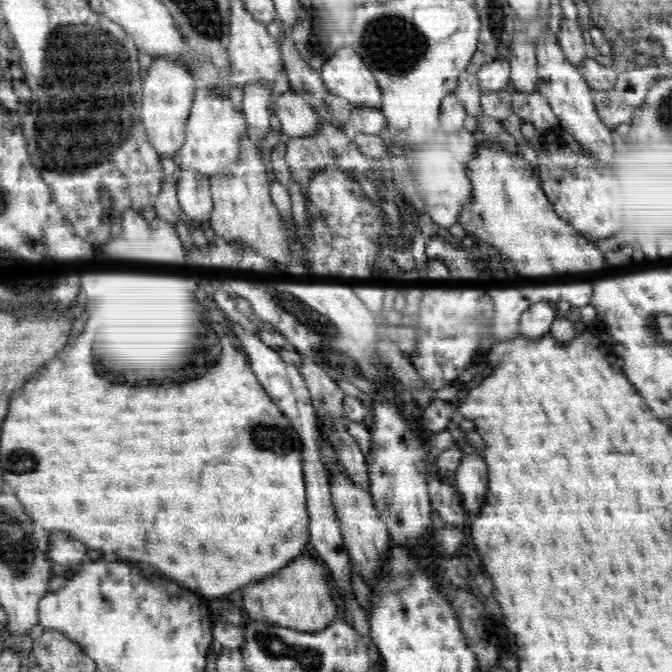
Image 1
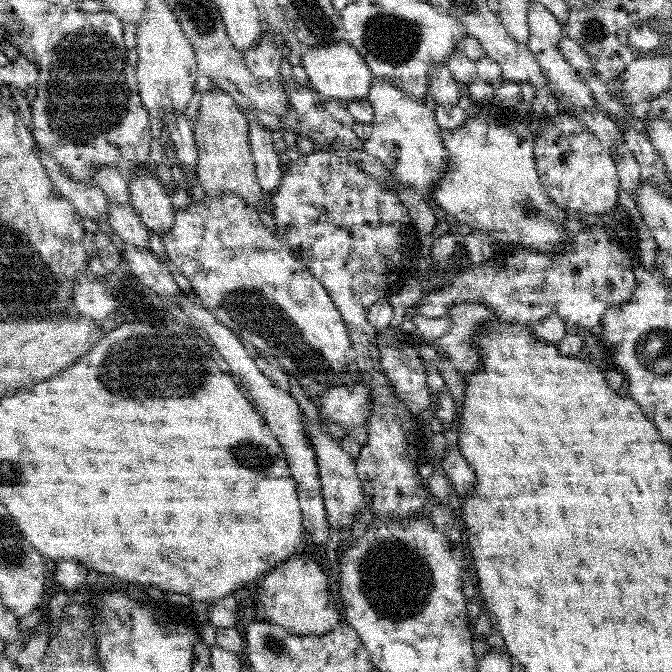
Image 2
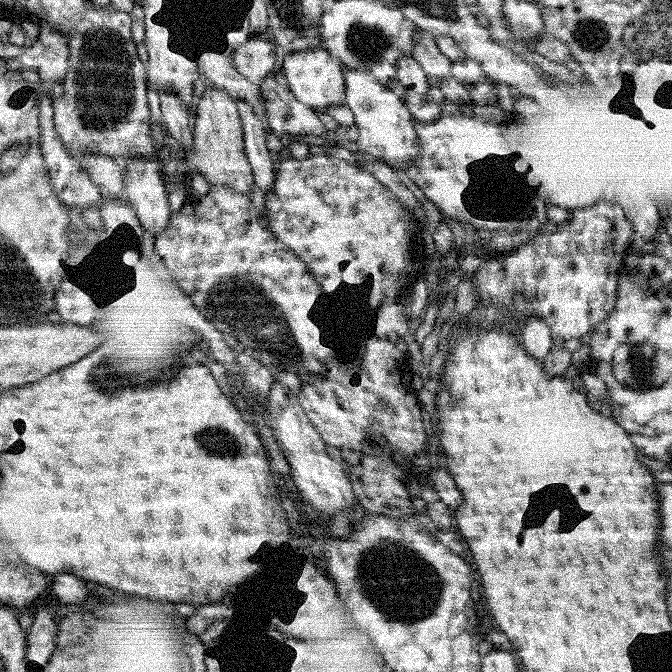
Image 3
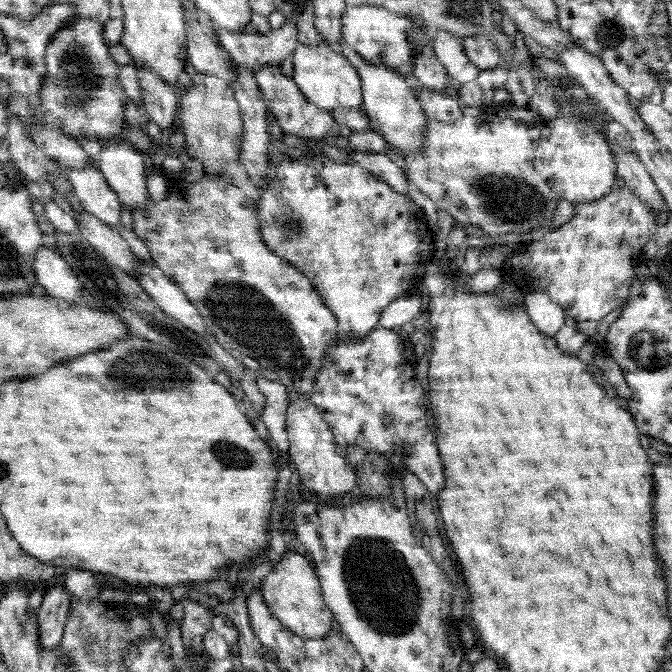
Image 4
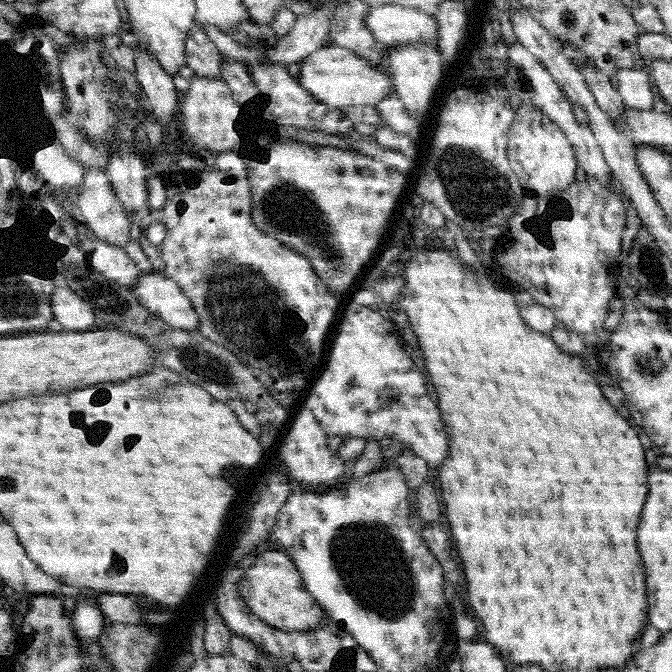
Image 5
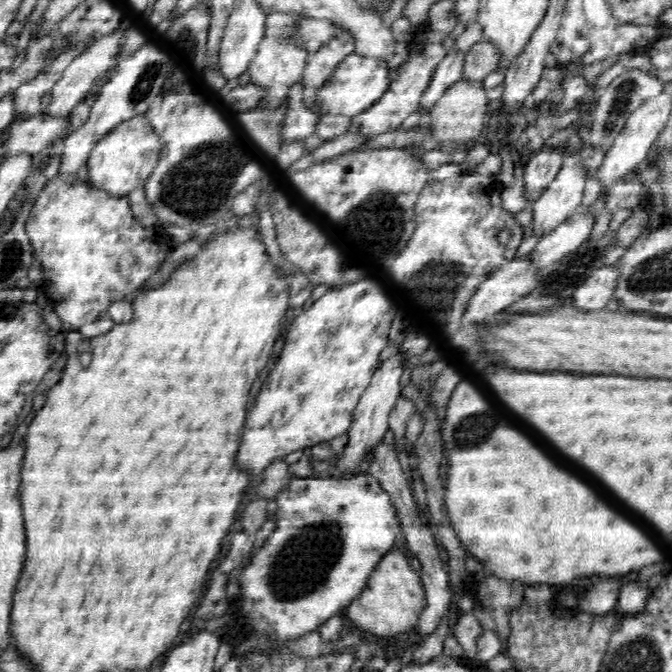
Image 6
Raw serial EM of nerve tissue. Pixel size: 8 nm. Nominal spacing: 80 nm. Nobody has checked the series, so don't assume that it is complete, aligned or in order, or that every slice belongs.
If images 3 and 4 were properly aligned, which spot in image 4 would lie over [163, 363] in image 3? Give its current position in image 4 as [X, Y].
[180, 371]

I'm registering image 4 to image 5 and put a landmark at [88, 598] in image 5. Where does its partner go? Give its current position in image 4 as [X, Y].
[61, 580]

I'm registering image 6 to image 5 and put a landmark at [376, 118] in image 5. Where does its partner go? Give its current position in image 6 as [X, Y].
[309, 127]

